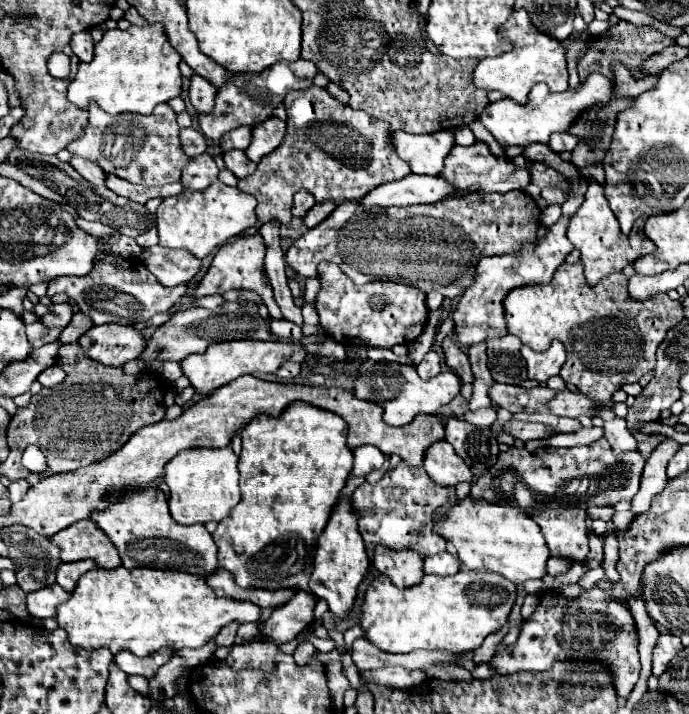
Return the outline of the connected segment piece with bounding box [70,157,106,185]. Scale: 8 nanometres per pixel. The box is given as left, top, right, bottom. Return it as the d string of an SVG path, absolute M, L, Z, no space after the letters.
M72 157L70 165L92 185L106 185L106 173L92 161L88 159L80 159L80 157Z

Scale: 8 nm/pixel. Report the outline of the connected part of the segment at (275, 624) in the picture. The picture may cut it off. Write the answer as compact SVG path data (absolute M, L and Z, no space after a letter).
M296 591L288 603L272 611L270 619L262 627L262 633L278 645L292 641L300 631L304 631L314 621L314 605L316 597L312 593Z

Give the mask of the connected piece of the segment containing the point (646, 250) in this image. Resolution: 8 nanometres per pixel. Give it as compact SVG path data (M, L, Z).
M586 177L586 181L588 181L588 189L586 189L586 195L584 195L584 203L570 217L568 239L582 253L580 261L584 265L586 281L590 285L596 285L602 277L622 271L626 265L634 263L638 257L654 253L656 246L646 237L642 228L634 227L629 235L622 233L620 227L618 227L618 221L616 221L606 197L604 197L604 185L600 185L592 177Z

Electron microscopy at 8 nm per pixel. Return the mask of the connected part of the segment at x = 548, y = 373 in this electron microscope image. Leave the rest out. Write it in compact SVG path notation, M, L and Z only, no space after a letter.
M554 341L548 351L534 353L530 347L522 347L522 357L528 365L528 379L534 379L538 383L546 383L552 375L558 375L564 361L566 351L560 341Z

